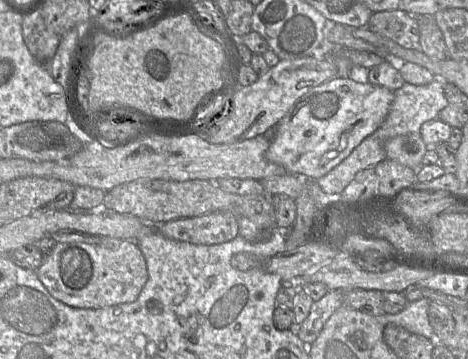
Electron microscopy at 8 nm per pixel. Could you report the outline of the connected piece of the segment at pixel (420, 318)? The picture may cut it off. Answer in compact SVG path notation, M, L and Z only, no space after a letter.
M422 298L418 301L408 302L408 305L397 314L384 313L376 319L382 326L394 324L407 331L435 340L435 334L429 323L428 307L430 300Z

